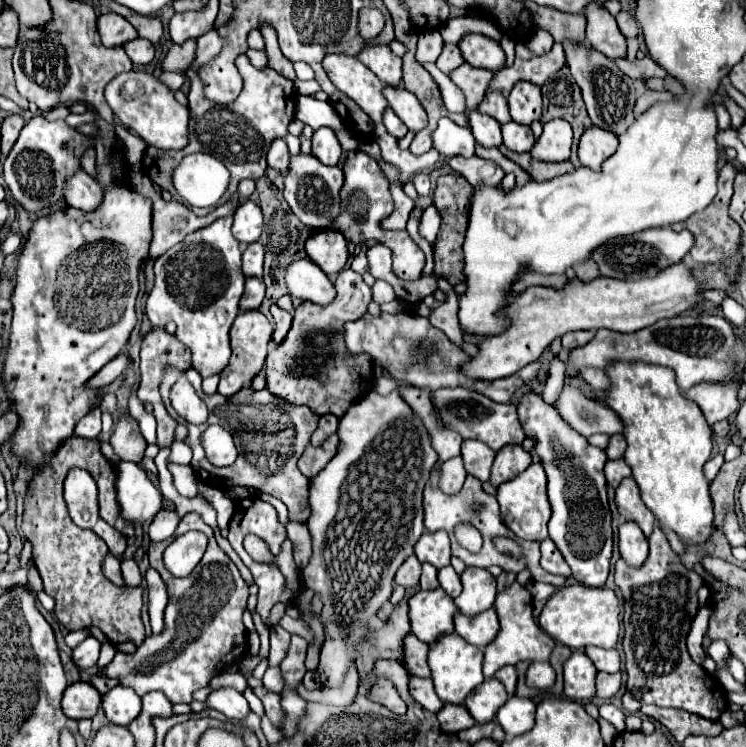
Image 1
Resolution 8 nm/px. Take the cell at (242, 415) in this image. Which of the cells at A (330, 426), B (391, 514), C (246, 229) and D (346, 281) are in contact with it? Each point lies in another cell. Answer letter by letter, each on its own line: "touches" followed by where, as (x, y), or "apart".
A: touches (314, 430)
B: touches (307, 500)
C: apart
D: touches (293, 403)

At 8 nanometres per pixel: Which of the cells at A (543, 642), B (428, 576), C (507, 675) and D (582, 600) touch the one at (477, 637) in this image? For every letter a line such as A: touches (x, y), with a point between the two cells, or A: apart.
A: touches (498, 627)
B: apart
C: apart
D: apart

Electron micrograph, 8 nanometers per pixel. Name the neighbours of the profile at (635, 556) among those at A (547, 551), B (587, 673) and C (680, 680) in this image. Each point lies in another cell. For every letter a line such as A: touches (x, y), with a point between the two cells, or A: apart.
A: apart
B: apart
C: touches (644, 560)

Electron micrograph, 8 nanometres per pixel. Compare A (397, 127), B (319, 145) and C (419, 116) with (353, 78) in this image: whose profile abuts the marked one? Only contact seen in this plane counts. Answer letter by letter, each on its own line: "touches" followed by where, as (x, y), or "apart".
A: touches (382, 114)
B: apart
C: touches (384, 96)

